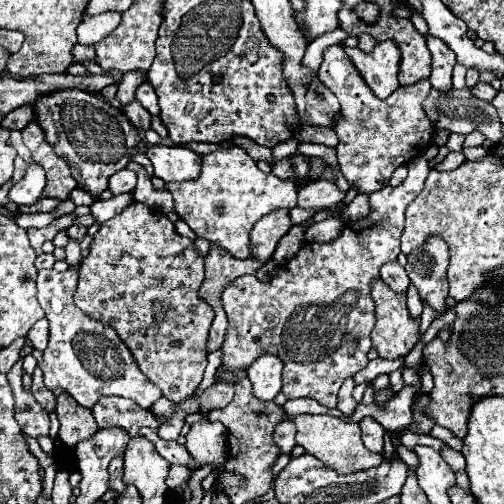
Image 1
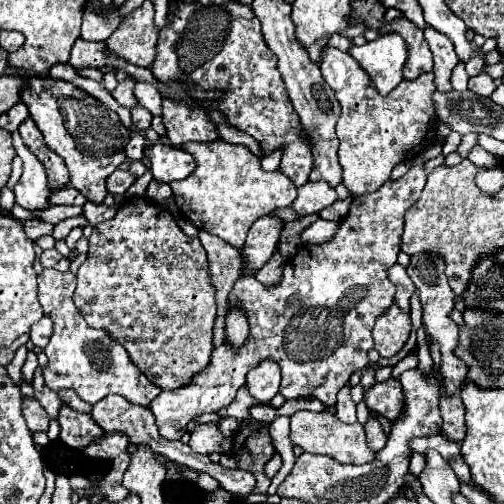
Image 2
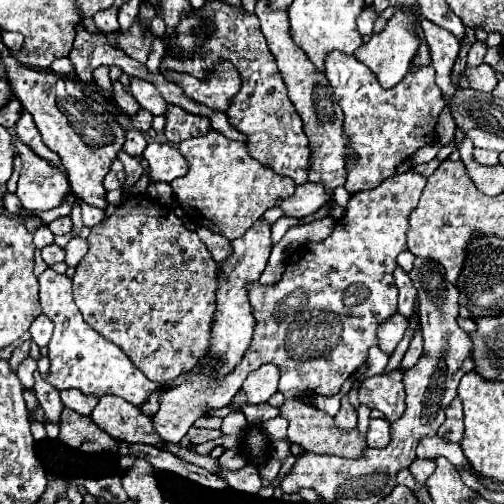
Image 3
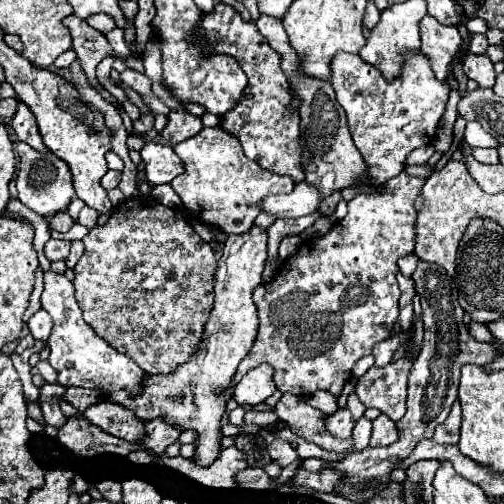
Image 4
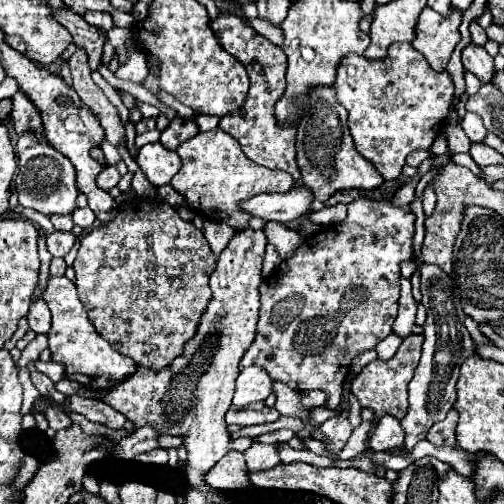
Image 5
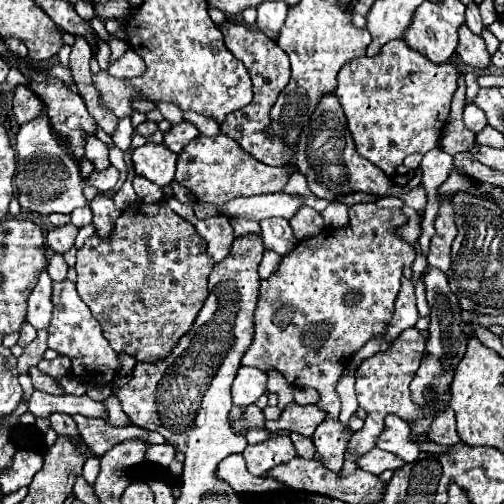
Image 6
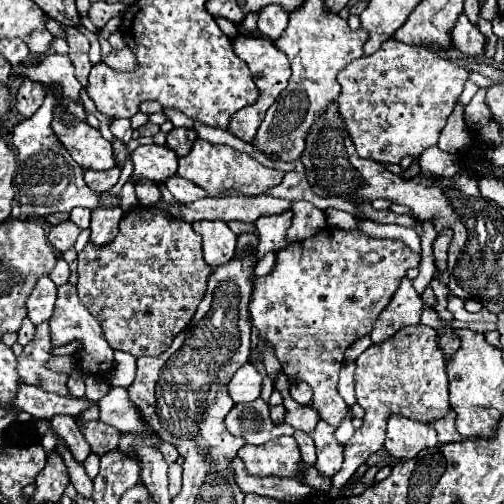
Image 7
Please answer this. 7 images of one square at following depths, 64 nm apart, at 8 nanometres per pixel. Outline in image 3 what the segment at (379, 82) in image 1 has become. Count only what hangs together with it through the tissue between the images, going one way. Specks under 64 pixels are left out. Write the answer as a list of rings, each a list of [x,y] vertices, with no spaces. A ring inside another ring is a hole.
[[[396,8],[394,16],[386,22],[384,30],[378,34],[372,34],[370,40],[354,52],[354,56],[360,62],[364,62],[378,76],[378,82],[384,88],[392,88],[408,72],[408,66],[412,64],[412,60],[420,48],[420,38],[416,34],[416,28],[420,26],[418,22],[420,22],[420,14],[414,8]]]

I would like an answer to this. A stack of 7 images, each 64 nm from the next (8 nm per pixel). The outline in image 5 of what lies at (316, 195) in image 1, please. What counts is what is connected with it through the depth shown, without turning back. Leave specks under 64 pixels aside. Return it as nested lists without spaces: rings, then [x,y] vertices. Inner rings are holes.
[[[300,186],[288,190],[286,194],[258,194],[254,198],[242,200],[240,210],[248,212],[250,216],[258,216],[262,220],[290,222],[310,212],[312,198],[314,198],[312,192]]]

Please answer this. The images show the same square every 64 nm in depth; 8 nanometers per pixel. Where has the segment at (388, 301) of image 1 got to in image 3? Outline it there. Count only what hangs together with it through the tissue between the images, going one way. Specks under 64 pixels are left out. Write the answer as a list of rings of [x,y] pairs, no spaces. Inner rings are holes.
[[[394,314],[388,322],[384,322],[384,324],[378,328],[378,340],[380,340],[378,346],[380,346],[384,352],[392,354],[394,348],[396,348],[396,344],[402,340],[406,328],[408,328],[408,320],[406,320],[404,316],[400,316],[400,314]]]

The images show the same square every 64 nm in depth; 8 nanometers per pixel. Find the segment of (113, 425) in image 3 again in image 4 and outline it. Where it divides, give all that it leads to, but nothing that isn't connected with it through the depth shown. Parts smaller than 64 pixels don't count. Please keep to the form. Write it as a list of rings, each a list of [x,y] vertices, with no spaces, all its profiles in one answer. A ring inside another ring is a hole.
[[[100,400],[88,406],[82,414],[94,426],[126,442],[134,442],[144,436],[144,422],[140,422],[138,418],[134,418],[132,412],[124,410],[120,404],[114,404],[110,400]]]

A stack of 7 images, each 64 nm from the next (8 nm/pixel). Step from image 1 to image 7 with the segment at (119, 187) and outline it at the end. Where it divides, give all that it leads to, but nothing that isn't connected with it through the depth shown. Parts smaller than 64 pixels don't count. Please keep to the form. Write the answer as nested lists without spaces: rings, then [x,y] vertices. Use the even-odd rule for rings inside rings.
[[[114,166],[106,172],[96,172],[96,170],[86,170],[84,172],[84,182],[96,190],[96,192],[108,192],[120,178],[120,168]]]

